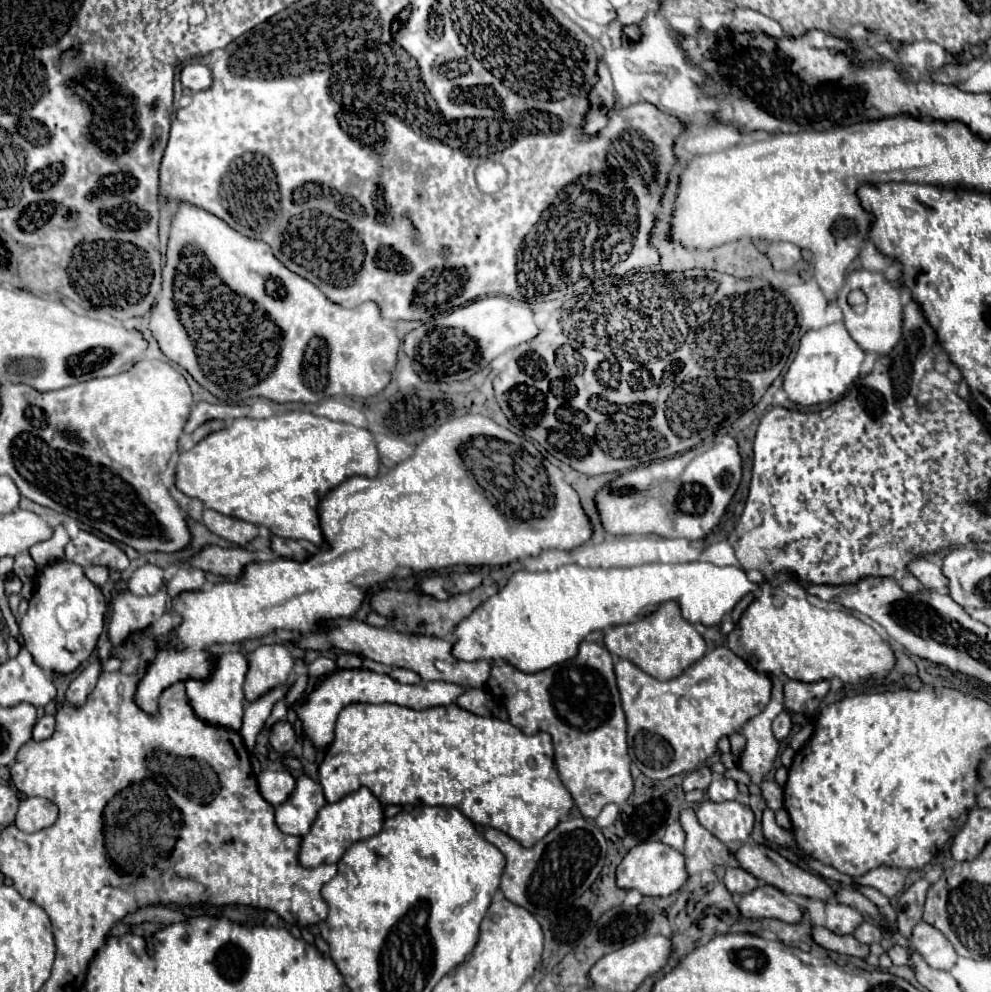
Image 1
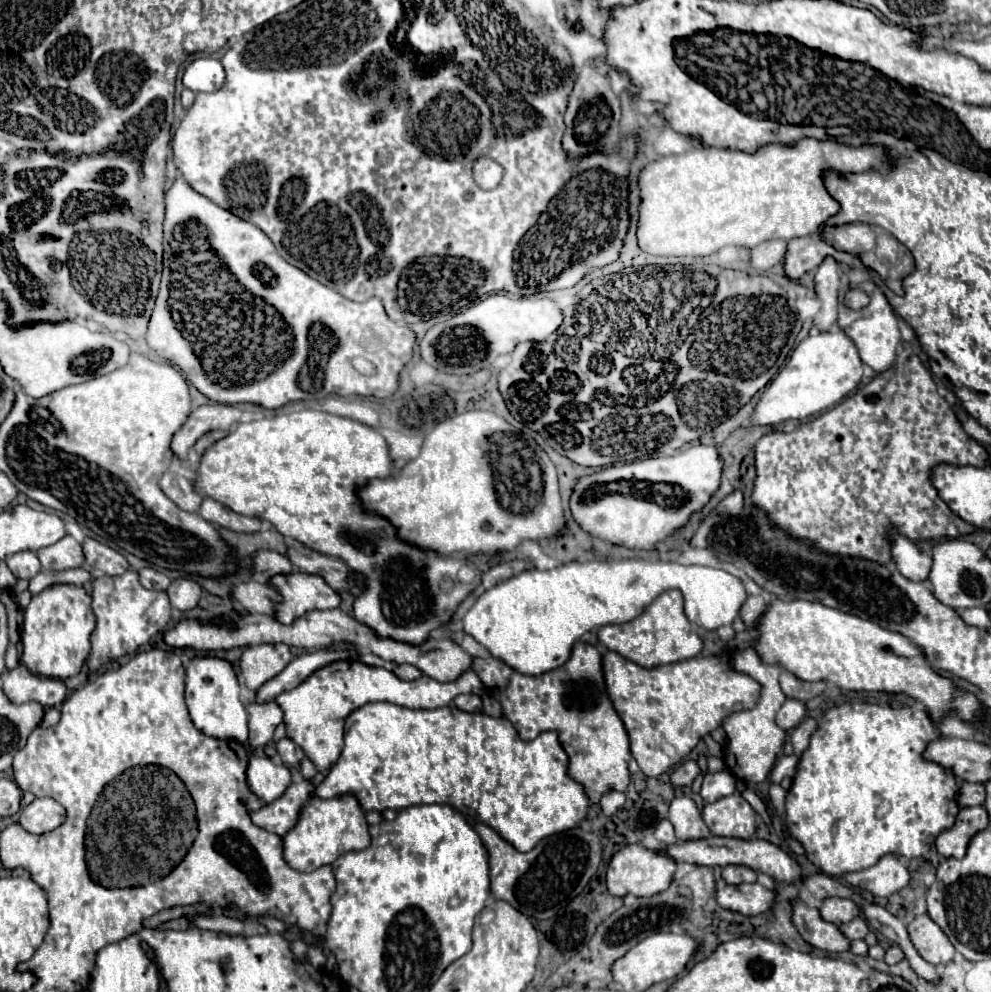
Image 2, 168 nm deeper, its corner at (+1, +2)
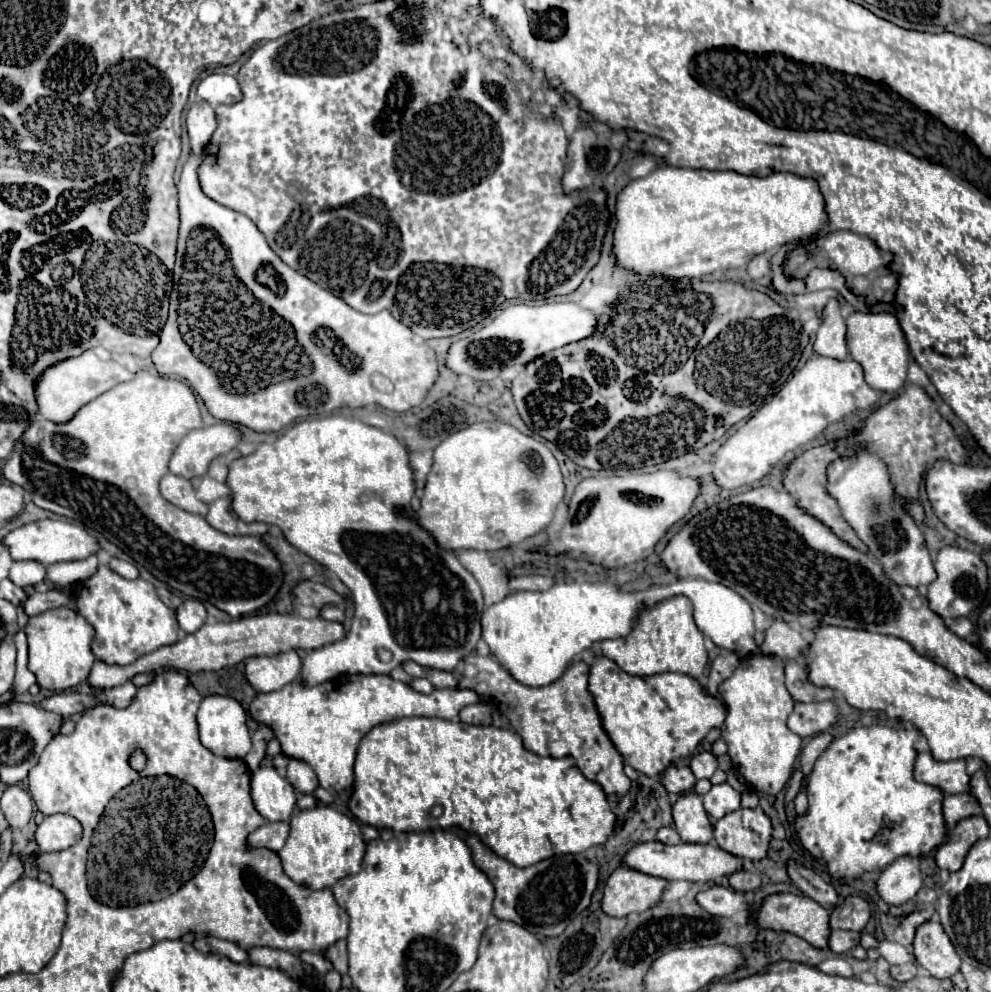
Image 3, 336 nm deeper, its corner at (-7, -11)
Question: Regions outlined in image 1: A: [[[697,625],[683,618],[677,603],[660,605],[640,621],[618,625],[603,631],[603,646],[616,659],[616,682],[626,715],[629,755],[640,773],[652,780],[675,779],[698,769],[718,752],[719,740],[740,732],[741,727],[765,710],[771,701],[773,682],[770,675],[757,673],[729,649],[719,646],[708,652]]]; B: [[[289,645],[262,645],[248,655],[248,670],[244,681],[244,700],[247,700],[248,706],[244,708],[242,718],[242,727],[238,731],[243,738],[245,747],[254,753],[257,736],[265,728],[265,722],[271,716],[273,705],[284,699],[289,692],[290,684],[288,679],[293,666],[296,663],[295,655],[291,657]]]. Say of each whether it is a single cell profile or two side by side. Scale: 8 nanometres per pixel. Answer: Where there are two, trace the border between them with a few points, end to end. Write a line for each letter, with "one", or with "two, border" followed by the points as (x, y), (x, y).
A: two, border (707, 651), (678, 676), (662, 681), (648, 674), (626, 658), (616, 659)
B: two, border (288, 683), (273, 688), (257, 700), (249, 702)

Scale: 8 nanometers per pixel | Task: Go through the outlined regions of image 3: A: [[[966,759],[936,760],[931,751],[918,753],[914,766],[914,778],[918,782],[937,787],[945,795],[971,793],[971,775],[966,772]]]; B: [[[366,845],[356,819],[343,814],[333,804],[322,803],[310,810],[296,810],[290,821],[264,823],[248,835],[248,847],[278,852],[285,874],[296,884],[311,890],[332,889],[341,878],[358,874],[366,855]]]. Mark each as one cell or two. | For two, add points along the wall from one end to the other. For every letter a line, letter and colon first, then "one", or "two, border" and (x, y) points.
A: one
B: two, border (289, 821), (289, 833), (278, 852)

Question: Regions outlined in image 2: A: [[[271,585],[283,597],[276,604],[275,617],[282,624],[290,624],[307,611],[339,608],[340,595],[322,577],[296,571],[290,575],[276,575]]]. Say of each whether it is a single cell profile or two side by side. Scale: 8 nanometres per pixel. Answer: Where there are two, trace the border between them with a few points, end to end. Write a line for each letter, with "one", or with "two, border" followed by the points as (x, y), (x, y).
A: one

